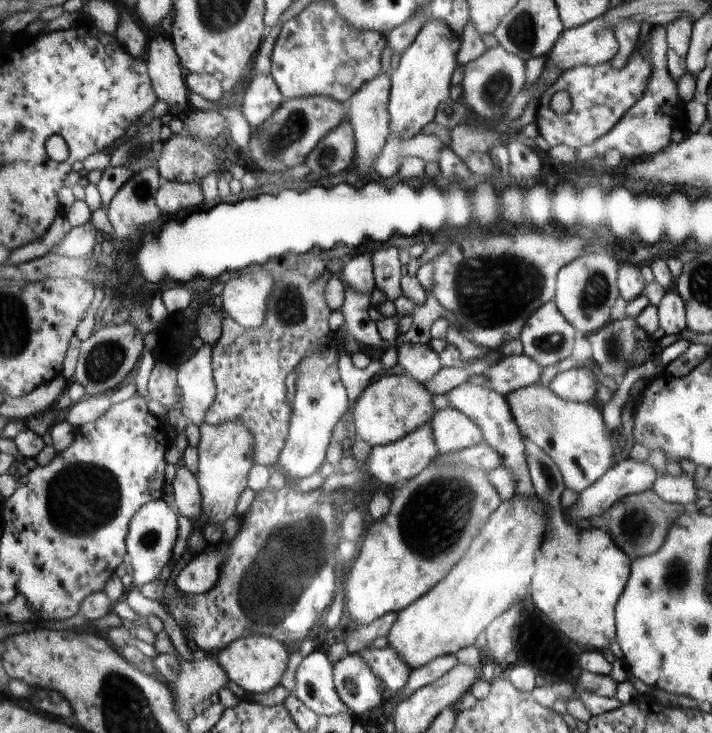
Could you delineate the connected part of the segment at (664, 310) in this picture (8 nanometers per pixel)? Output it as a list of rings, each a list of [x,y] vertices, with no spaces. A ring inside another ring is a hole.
[[[675,290],[665,292],[657,308],[659,308],[659,328],[663,336],[669,336],[669,334],[677,336],[681,330],[687,328],[685,304]]]

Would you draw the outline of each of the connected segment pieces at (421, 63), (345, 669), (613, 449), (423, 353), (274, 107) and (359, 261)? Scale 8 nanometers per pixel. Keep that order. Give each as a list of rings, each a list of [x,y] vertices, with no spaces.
[[[427,20],[423,30],[419,32],[413,46],[401,56],[399,68],[391,74],[393,90],[391,90],[391,132],[405,136],[417,136],[421,130],[435,120],[439,106],[451,96],[451,76],[457,68],[457,54],[461,48],[461,38],[445,20]]]
[[[349,654],[335,664],[335,684],[341,700],[351,708],[351,714],[363,716],[383,710],[383,682],[361,654]]]
[[[527,386],[521,390],[511,390],[509,394],[505,394],[505,402],[515,424],[519,426],[521,436],[525,440],[531,440],[553,460],[553,464],[559,468],[565,488],[577,494],[595,484],[595,480],[599,480],[613,464],[627,456],[627,452],[623,450],[623,442],[617,438],[617,432],[607,436],[599,410],[589,404],[565,402],[547,386]]]
[[[403,344],[397,346],[399,364],[407,370],[409,376],[419,380],[421,384],[431,380],[443,366],[439,354],[431,350],[429,344]]]
[[[255,74],[243,100],[243,116],[251,130],[257,130],[271,120],[271,116],[285,104],[287,96],[281,92],[273,74]]]
[[[365,252],[351,260],[345,260],[343,280],[347,286],[351,286],[359,292],[373,292],[379,288],[377,278],[375,278],[373,256],[375,256],[375,252]]]

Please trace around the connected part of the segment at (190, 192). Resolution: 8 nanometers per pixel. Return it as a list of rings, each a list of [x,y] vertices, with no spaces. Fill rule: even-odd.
[[[161,178],[161,188],[157,194],[157,204],[161,212],[175,214],[189,206],[201,206],[203,200],[205,198],[201,184],[183,184],[183,182],[171,182]]]

